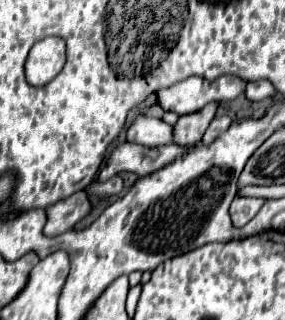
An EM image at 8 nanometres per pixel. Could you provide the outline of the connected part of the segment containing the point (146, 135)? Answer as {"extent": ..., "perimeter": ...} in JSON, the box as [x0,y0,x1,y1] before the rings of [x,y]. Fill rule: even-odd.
{"extent":[127,115,173,147],"perimeter":[[[139,115],[127,131],[127,141],[141,143],[145,147],[167,145],[173,141],[173,125],[169,125],[161,119],[151,119],[151,117]]]}

